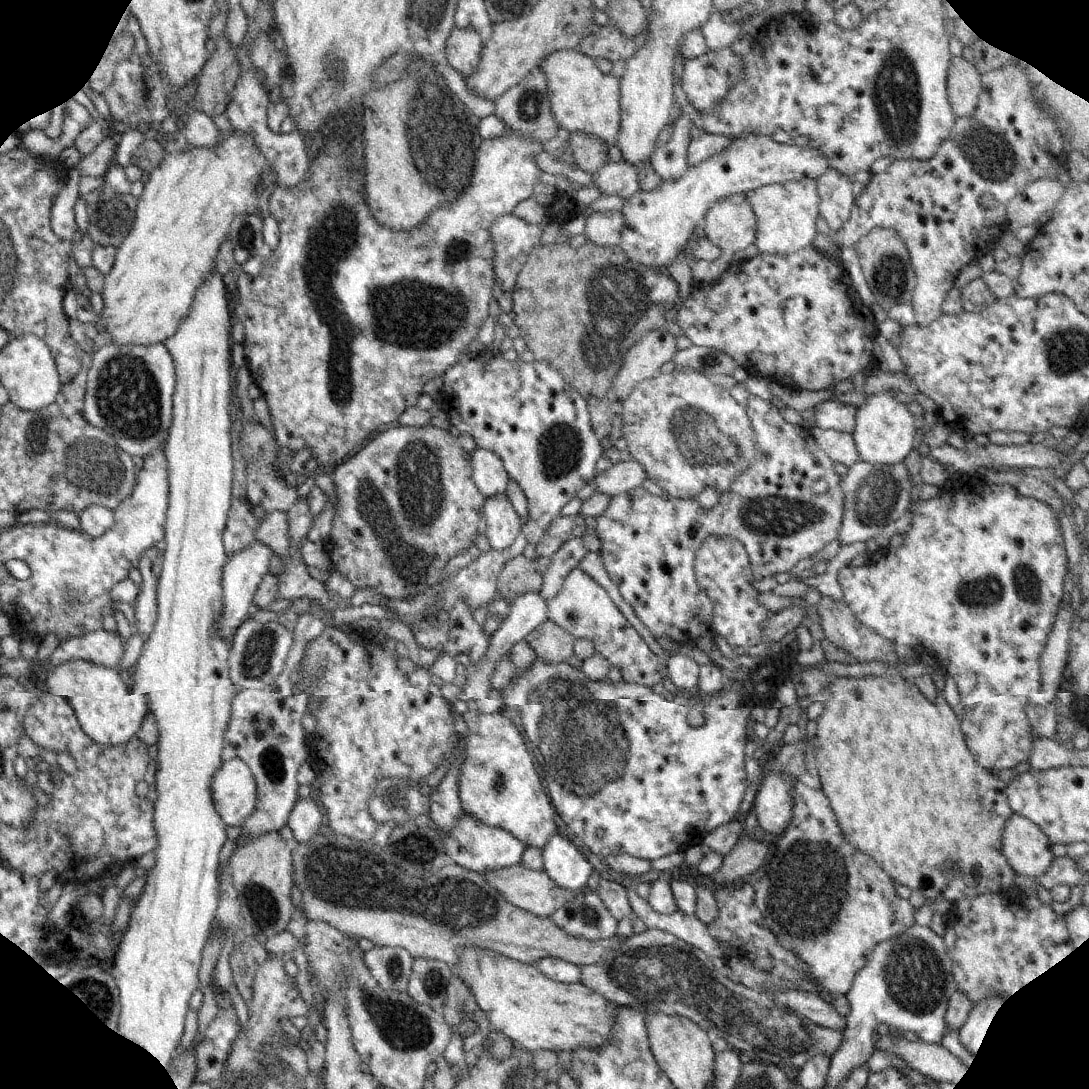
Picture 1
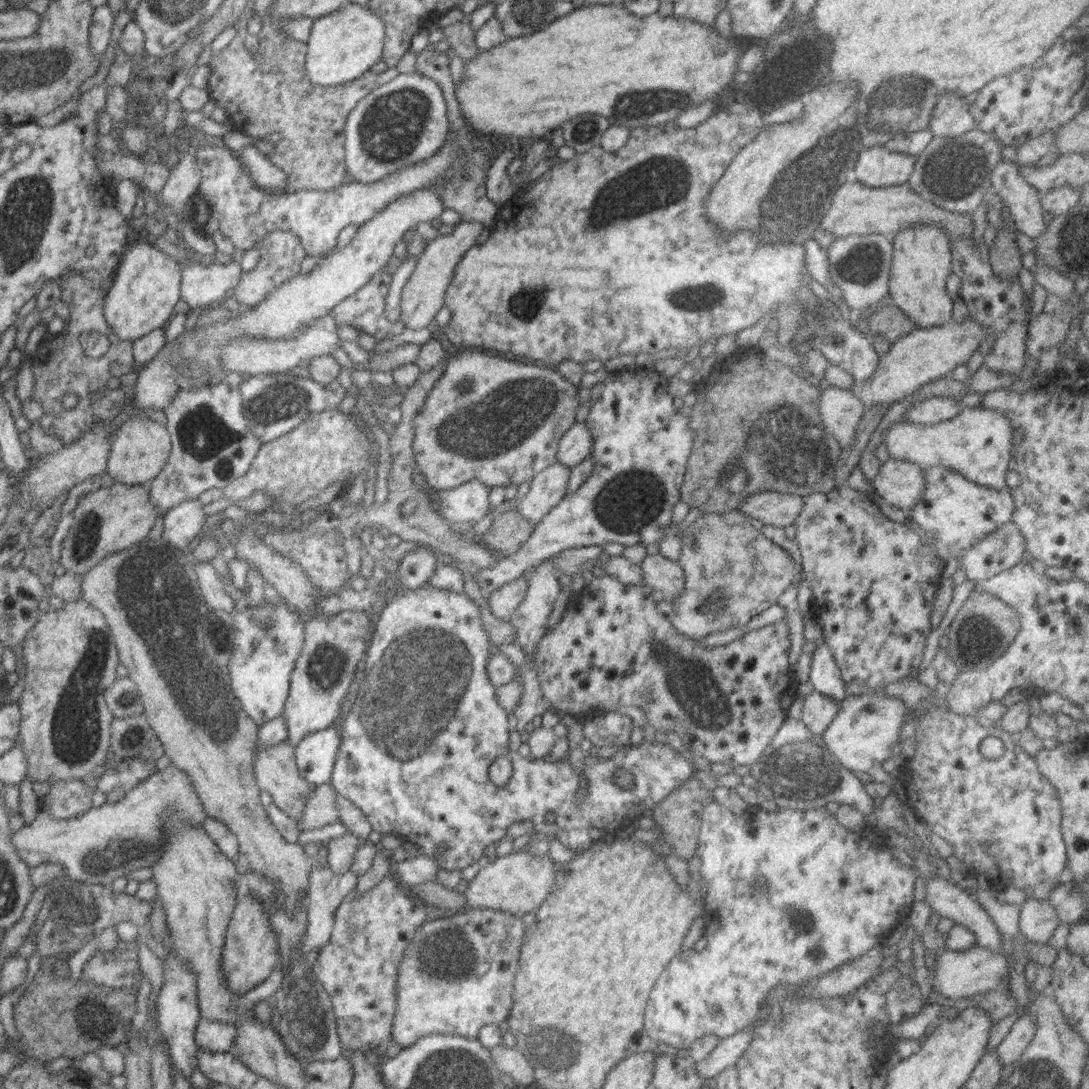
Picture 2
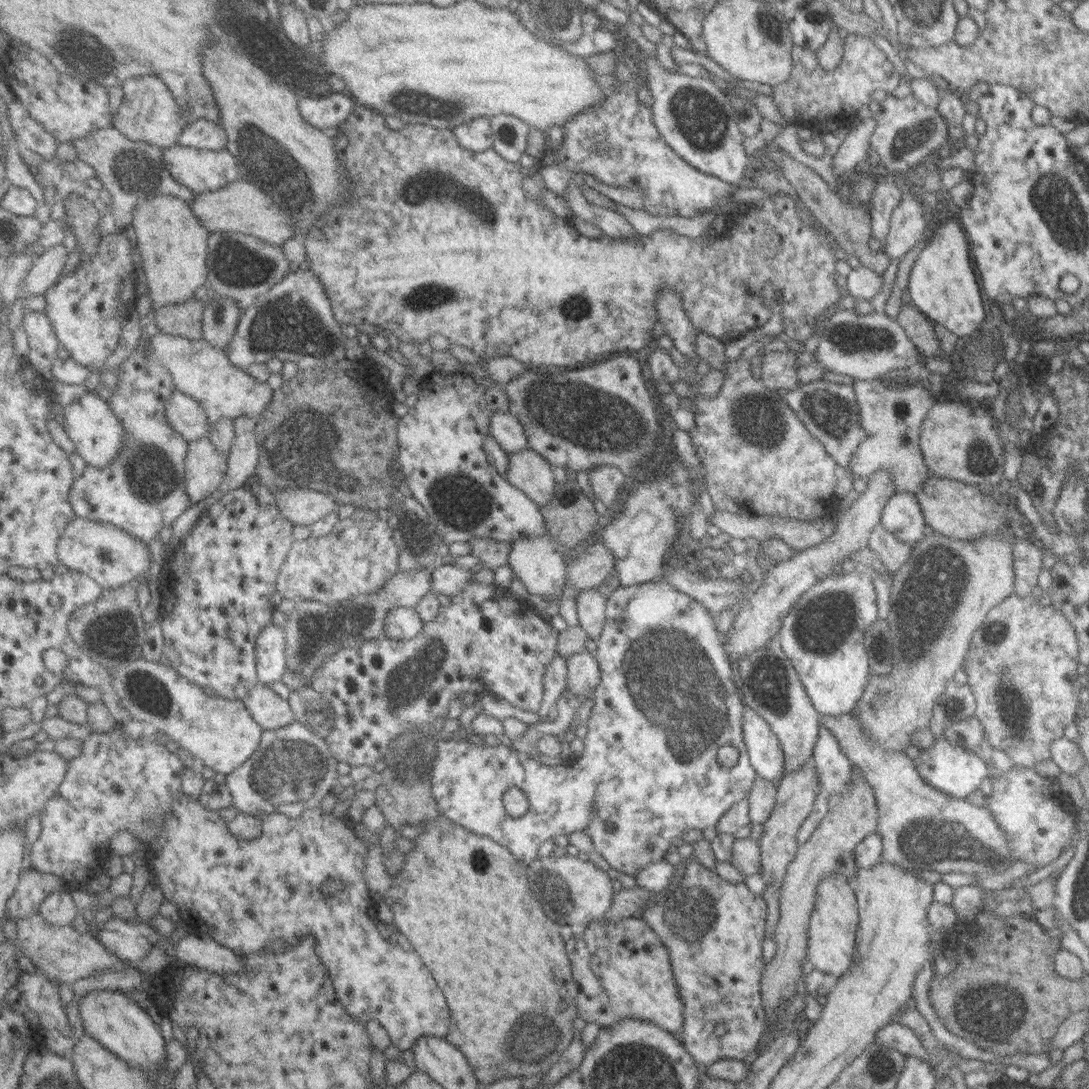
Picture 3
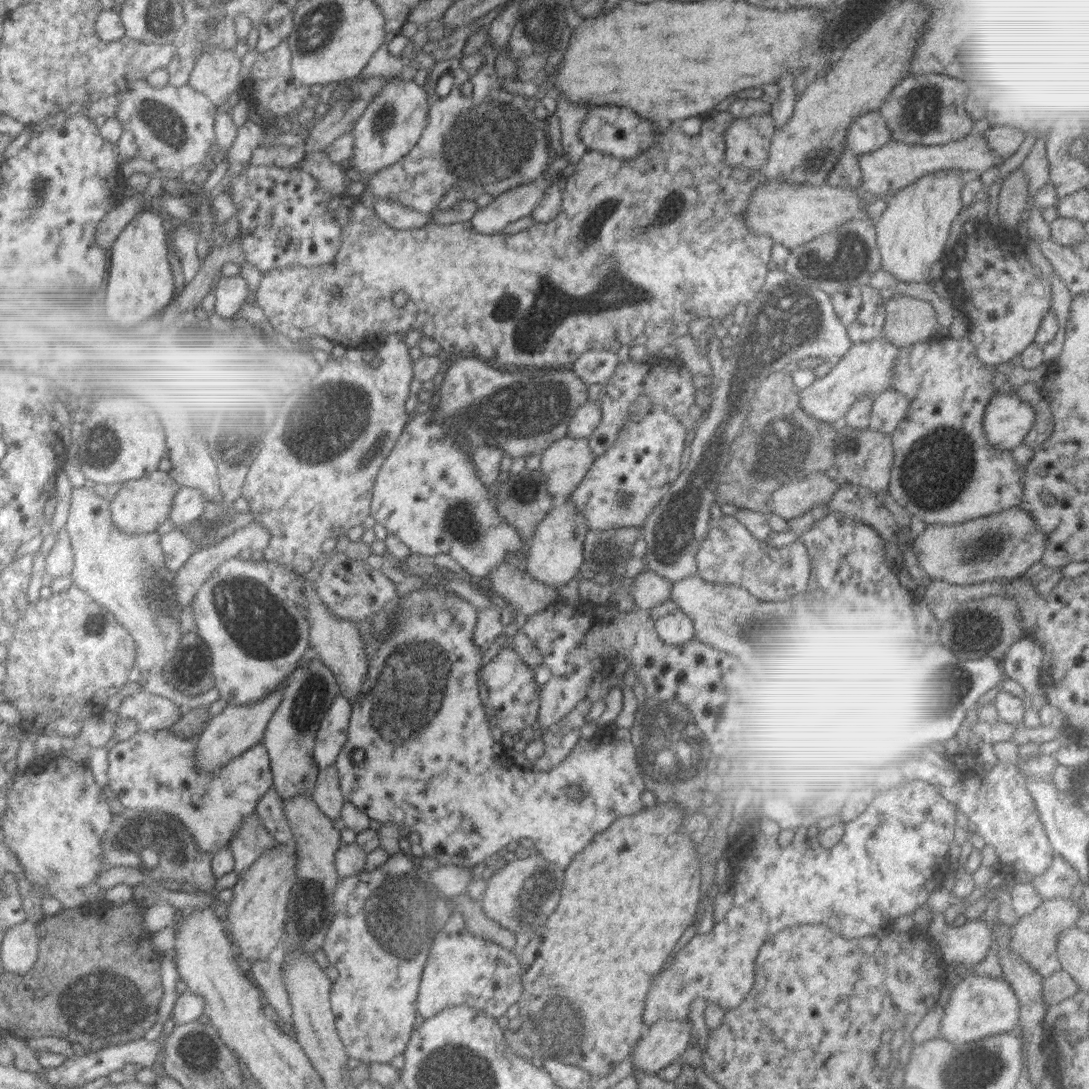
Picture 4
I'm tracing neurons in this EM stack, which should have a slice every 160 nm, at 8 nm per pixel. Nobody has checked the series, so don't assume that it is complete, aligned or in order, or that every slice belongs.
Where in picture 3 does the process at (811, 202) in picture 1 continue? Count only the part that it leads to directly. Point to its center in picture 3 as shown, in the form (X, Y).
(143, 491)

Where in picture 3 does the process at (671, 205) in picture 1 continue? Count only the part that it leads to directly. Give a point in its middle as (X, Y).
(90, 424)

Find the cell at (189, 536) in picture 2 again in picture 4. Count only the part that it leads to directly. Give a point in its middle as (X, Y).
(188, 504)

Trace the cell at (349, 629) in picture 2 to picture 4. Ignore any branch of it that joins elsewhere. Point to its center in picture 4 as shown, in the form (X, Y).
(290, 739)

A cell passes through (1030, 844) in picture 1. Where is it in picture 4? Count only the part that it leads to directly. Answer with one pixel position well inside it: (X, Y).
(664, 1046)

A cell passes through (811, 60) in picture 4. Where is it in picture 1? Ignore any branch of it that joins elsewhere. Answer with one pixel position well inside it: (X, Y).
(191, 200)

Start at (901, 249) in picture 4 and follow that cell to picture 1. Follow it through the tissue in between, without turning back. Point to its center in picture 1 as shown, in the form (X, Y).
(582, 97)

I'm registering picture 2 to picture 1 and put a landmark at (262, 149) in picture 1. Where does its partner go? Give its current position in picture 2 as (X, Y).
(672, 80)

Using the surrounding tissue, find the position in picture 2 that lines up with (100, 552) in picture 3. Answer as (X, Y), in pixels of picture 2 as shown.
(988, 552)

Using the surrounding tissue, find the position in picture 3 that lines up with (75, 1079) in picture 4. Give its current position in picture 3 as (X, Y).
(1013, 1079)

